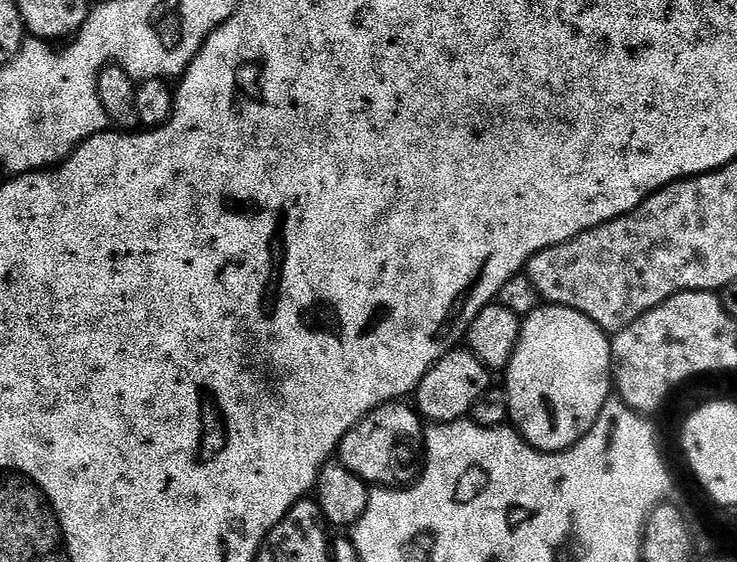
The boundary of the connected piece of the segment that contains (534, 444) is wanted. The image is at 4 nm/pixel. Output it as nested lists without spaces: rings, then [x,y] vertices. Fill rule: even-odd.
[[[557,304],[541,306],[533,310],[529,316],[523,317],[520,326],[518,346],[510,358],[510,362],[506,369],[506,375],[508,375],[506,391],[508,393],[508,401],[510,402],[510,414],[508,415],[508,418],[511,427],[519,432],[520,436],[531,448],[536,448],[539,452],[564,452],[568,448],[573,448],[573,446],[575,446],[577,442],[595,426],[596,419],[600,417],[600,411],[604,408],[604,403],[613,395],[612,345],[605,332],[590,318],[586,318],[586,314],[582,314],[578,310],[559,308]]]

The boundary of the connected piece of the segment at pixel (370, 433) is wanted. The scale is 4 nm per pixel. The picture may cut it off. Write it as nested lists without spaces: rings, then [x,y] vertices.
[[[404,402],[382,404],[374,409],[366,418],[358,421],[342,438],[338,449],[338,460],[358,478],[362,478],[369,486],[411,486],[416,483],[422,468],[422,457],[426,452],[426,424],[415,407]]]

